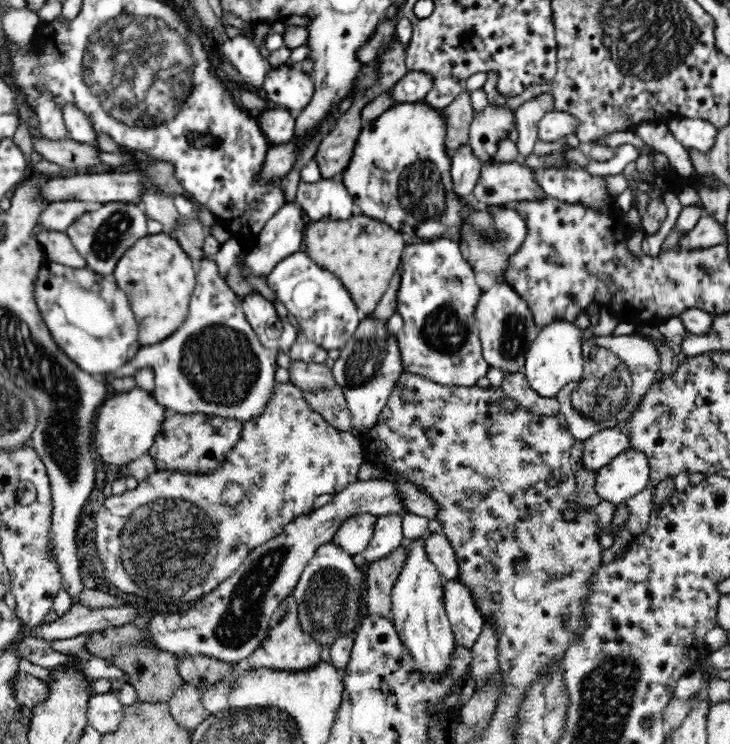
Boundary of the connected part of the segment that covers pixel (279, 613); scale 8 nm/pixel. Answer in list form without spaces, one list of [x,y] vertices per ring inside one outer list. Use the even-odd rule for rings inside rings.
[[[289,595],[272,613],[269,629],[260,647],[248,658],[251,668],[269,668],[284,671],[303,671],[320,664],[323,650],[318,641],[302,631],[298,621],[298,601]]]

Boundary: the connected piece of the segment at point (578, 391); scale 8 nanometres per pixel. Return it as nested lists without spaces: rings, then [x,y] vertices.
[[[640,335],[592,336],[582,342],[583,373],[580,381],[568,382],[556,396],[560,403],[559,412],[565,416],[569,431],[574,439],[586,440],[602,429],[615,427],[626,422],[634,412],[637,404],[648,392],[650,385],[656,380],[656,372],[660,369],[660,357],[654,341]]]

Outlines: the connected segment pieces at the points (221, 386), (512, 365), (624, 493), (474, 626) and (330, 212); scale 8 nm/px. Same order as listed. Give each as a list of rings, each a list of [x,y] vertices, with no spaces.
[[[214,259],[195,260],[193,268],[196,271],[196,290],[192,293],[188,317],[180,328],[159,343],[142,346],[128,364],[100,378],[110,382],[124,376],[134,377],[139,368],[148,366],[155,376],[153,394],[169,414],[203,412],[222,418],[232,418],[241,423],[258,418],[274,394],[274,384],[276,384],[274,376],[279,367],[276,361],[278,353],[260,343],[254,329],[245,318],[242,300],[220,275],[216,261]]]
[[[503,280],[497,282],[479,298],[475,321],[483,348],[484,360],[505,373],[518,372],[525,366],[525,354],[539,333],[528,303]]]
[[[628,447],[606,466],[599,468],[595,489],[601,500],[622,505],[649,486],[648,459],[637,448]]]
[[[452,580],[445,583],[443,599],[455,641],[471,650],[484,624],[474,596],[462,582]]]
[[[341,176],[322,178],[312,184],[300,180],[295,200],[309,222],[346,220],[352,215],[364,215],[361,208],[354,204]]]

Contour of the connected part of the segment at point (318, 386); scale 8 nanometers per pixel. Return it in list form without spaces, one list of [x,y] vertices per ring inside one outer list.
[[[292,359],[288,371],[290,371],[290,382],[301,388],[303,392],[326,390],[336,384],[330,367],[324,363],[307,363]]]

